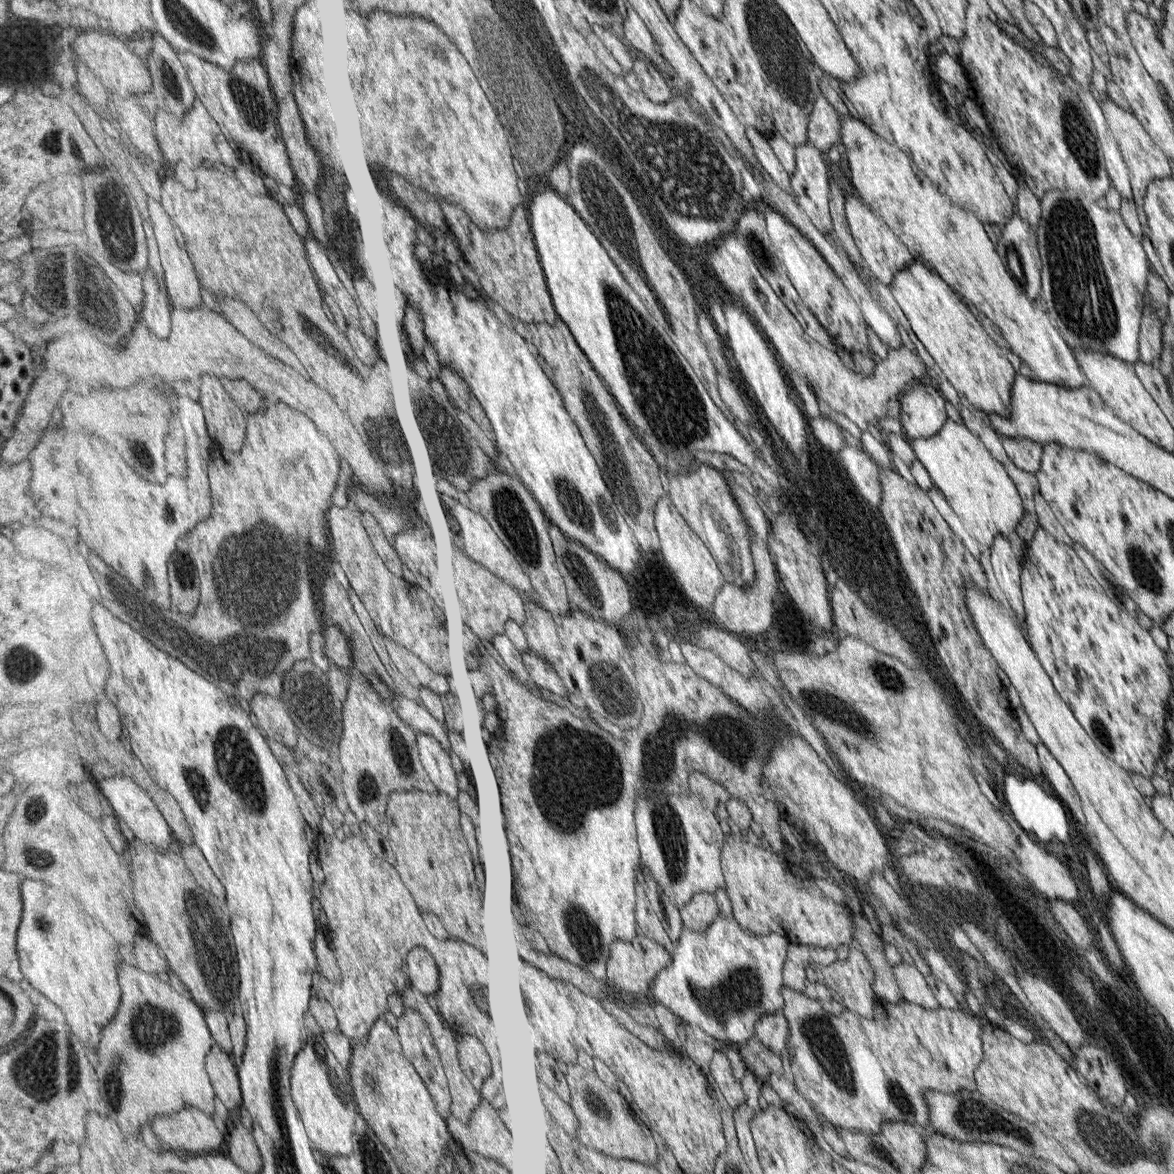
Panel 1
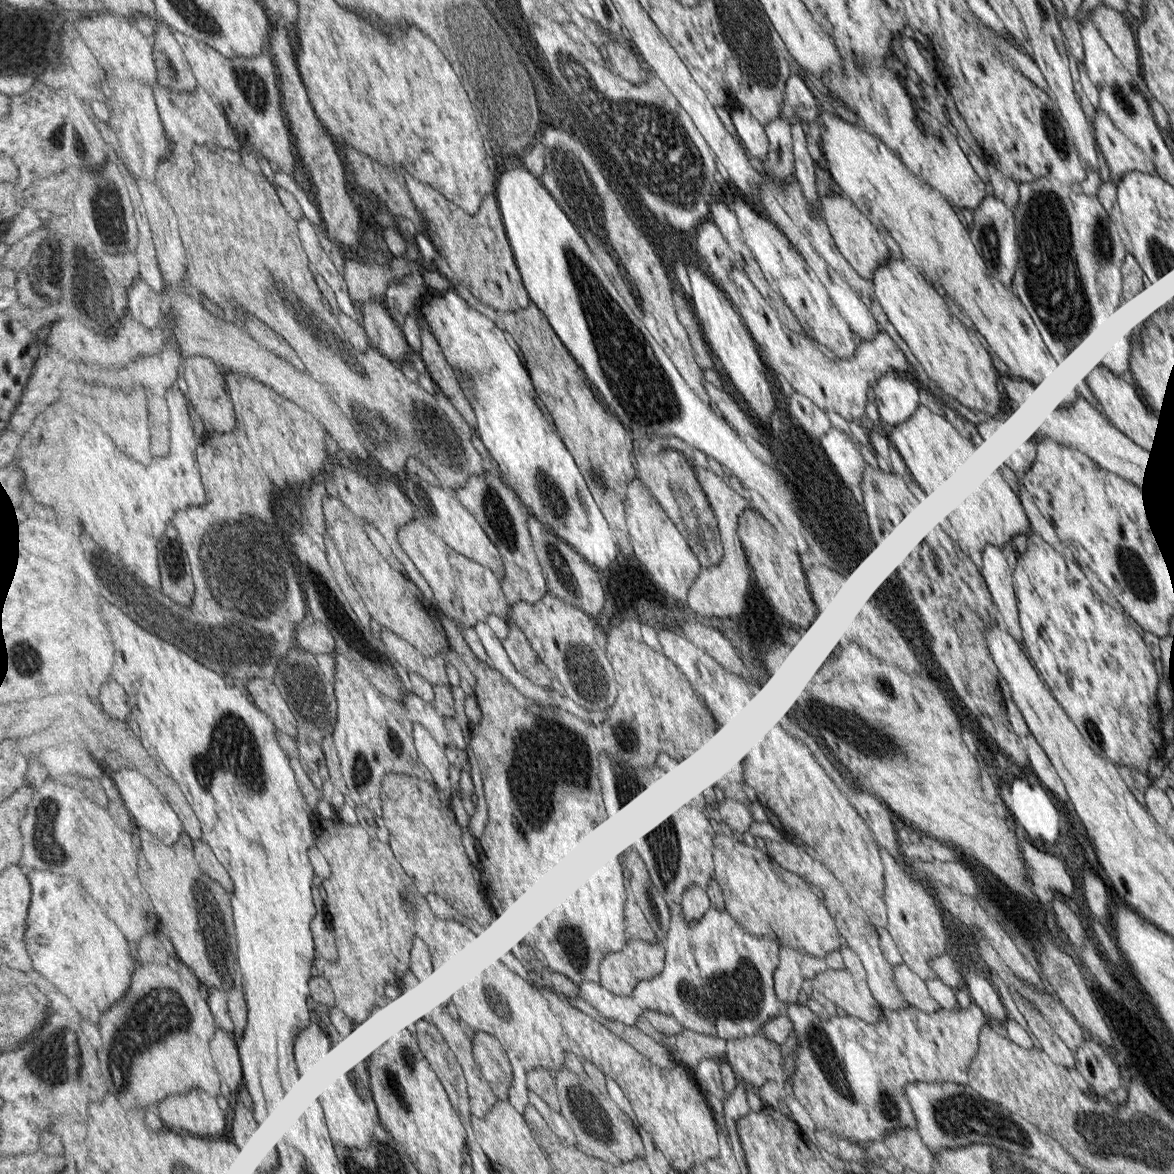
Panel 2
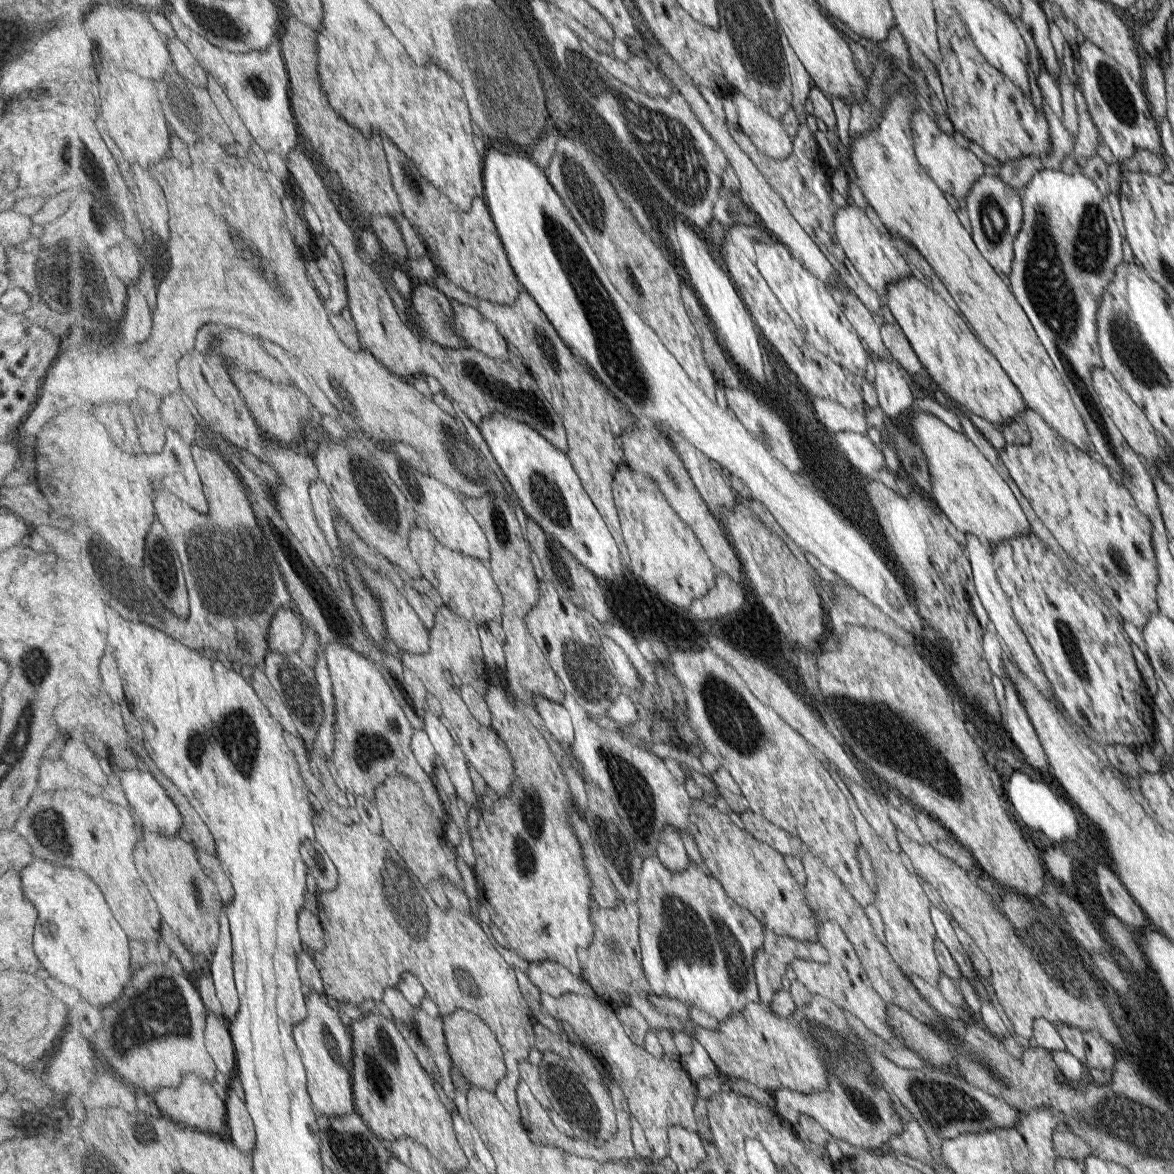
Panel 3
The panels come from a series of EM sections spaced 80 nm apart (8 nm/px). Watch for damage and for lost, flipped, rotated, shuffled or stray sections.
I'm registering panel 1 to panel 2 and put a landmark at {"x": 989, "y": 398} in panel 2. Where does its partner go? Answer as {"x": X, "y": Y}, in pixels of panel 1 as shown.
{"x": 1010, "y": 405}

